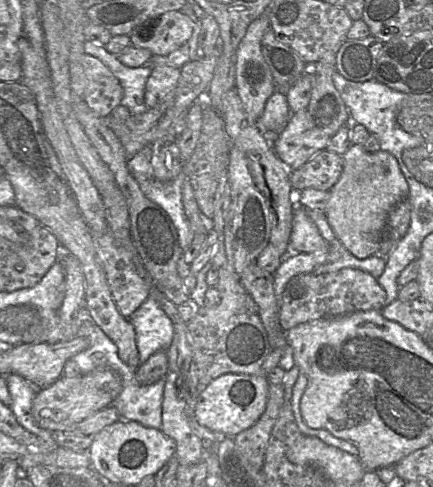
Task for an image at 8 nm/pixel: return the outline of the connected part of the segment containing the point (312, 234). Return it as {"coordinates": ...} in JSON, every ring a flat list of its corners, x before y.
{"coordinates":[[298,205,293,209,292,230,290,234,291,253,313,253,326,251,328,243,323,239,317,226,306,212]]}

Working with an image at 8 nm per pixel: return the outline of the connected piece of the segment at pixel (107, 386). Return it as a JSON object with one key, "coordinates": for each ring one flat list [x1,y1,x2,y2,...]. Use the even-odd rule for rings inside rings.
{"coordinates":[[110,368,94,370,76,377,61,376,50,386,37,391,31,412,41,428,49,431,61,430,111,405,121,391,121,377]]}

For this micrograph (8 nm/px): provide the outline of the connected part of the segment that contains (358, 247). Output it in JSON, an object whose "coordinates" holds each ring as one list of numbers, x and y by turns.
{"coordinates":[[351,144,342,159,342,173,329,190,329,198,323,211,335,237,352,255,364,259,378,254,389,213,396,204,407,199,409,187,396,158,387,151,368,152,362,144]]}

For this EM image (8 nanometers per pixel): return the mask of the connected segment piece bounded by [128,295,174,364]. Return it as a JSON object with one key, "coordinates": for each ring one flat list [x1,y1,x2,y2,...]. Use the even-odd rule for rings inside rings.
{"coordinates":[[150,295,128,318,135,336,140,364,171,345,174,327,169,317]]}

